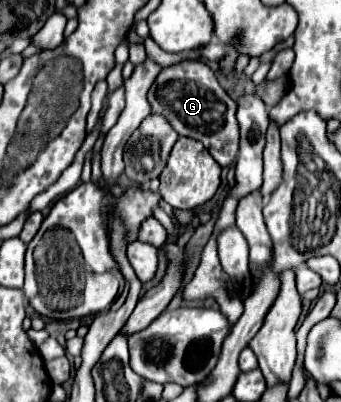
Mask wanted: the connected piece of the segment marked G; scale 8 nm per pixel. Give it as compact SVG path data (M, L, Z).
M186 60L176 66L164 68L156 76L148 92L148 102L152 106L152 112L166 116L180 136L200 140L222 168L232 166L238 154L236 102L226 94L226 90L218 84L214 72L204 62Z

